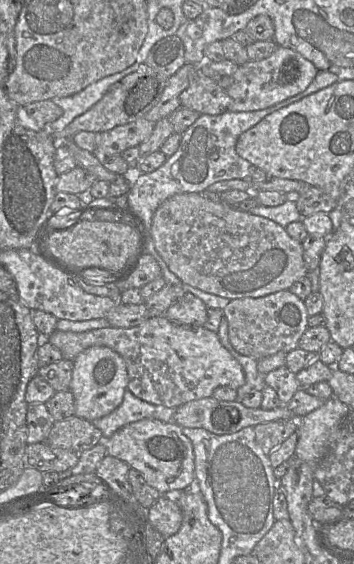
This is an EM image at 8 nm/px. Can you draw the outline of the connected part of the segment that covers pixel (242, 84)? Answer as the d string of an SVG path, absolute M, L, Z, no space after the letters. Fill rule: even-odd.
M278 46L269 57L238 66L232 84L225 90L231 98L228 111L250 112L276 105L306 90L318 72L314 64L299 53Z

